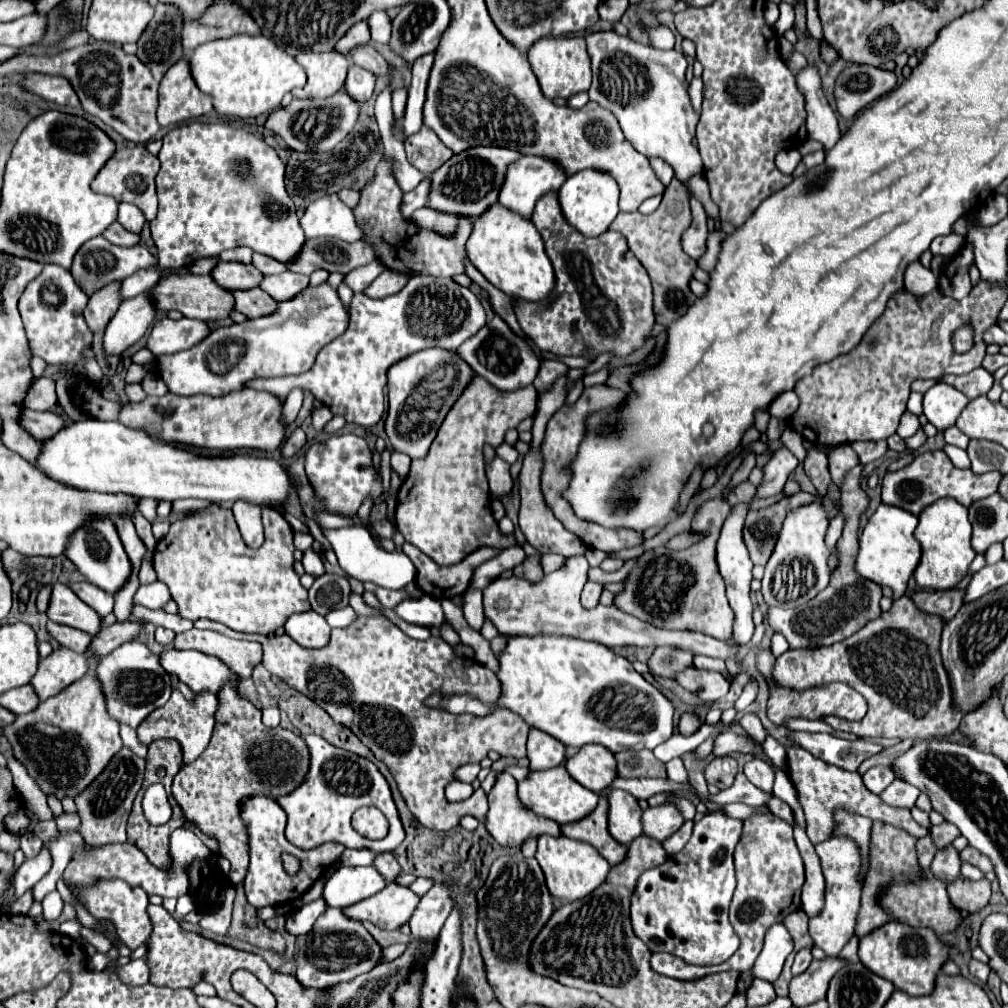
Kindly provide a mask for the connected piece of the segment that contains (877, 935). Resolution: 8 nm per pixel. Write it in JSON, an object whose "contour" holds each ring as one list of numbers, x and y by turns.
{"contour":[[886,923,860,939,858,957,872,973,894,983,896,989,910,995,930,995,936,975,950,961,952,947,946,945,930,927,908,927,902,923]]}

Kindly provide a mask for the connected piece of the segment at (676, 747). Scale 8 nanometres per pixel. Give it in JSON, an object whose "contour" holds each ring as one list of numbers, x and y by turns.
{"contour":[[718,721,718,723,714,723,714,725,704,723,704,725,700,727,700,731,694,733,694,735,690,735,690,737,684,737,684,735,676,735,676,733,674,733,668,741,664,741,658,749,654,749,654,755,656,755,660,761,666,763,666,761,670,761,670,759,674,759,674,757,682,757,686,751,692,751,696,745,704,743,708,737,718,735,718,733,726,733,726,731,732,731,732,733,736,733,736,735,744,737,746,741,750,741,752,747,756,749,754,753,760,755,760,759,764,759,764,761,768,761,768,763,772,765,772,761,764,755,762,743,758,743,740,723,724,723,724,721]]}

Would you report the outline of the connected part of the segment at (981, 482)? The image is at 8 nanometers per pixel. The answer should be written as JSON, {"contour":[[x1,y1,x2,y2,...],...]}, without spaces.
{"contour":[[926,451,914,457,914,461,900,471,888,471,882,481,882,503,902,507,914,515,920,515,928,505,942,497,952,497,958,503,970,507,974,501,996,493,1002,475,996,471,976,475,970,469,958,469,942,451]]}

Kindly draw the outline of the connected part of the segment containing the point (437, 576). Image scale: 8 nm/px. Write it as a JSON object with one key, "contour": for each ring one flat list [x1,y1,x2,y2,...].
{"contour":[[404,543,404,553,412,559,412,563,418,569,416,585,424,593,444,599,444,597,462,595,470,587,474,569,478,565,482,565,484,561,496,557,500,553,500,549,492,549,492,547,476,549,464,561,460,561,458,565,452,565,452,567,440,567,438,563,430,561,420,549,416,549,410,543]]}

